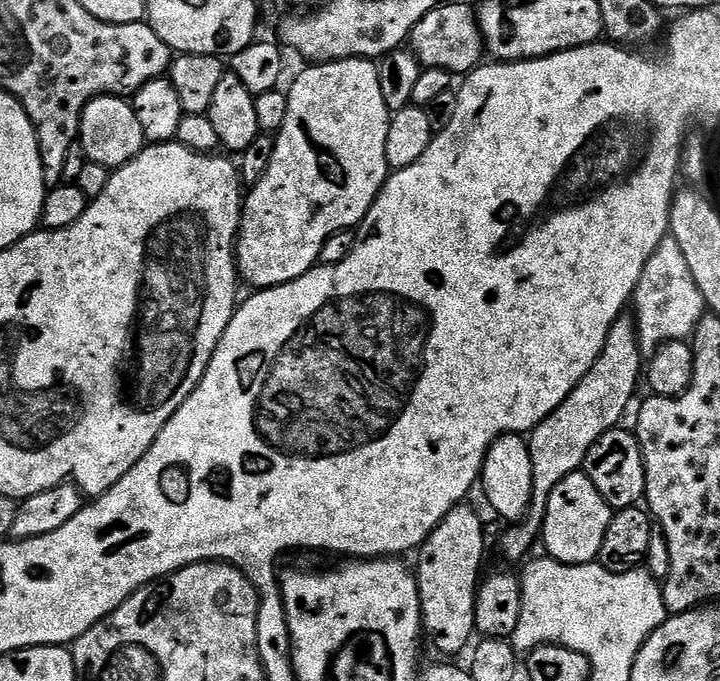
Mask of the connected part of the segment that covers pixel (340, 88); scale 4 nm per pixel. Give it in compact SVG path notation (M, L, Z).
M371 59L313 63L305 72L297 74L296 81L293 82L292 88L287 89L287 94L286 122L282 122L279 132L275 133L276 145L274 154L270 158L270 166L266 166L263 178L247 189L240 210L240 230L236 233L236 271L243 283L245 280L246 283L253 284L251 287L256 290L273 288L296 280L311 268L317 267L326 238L330 238L335 232L355 229L370 210L372 203L376 201L377 194L384 189L384 184L390 175L386 162L386 134L390 130L390 113L386 106L386 98L382 98L382 86L378 86L378 67Z

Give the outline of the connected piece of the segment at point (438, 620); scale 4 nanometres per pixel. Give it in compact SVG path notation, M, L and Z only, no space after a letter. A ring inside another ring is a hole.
M460 503L448 512L443 521L432 531L428 539L420 545L416 564L414 563L414 575L416 585L420 591L420 618L422 632L428 640L441 652L441 657L456 658L464 647L469 647L468 639L476 632L476 589L482 579L480 567L484 564L484 528L479 516L470 504Z

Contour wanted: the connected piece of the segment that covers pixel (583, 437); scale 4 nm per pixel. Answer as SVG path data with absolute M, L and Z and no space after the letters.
M622 314L610 326L610 334L606 334L606 342L602 346L602 354L598 354L594 366L590 366L590 370L584 375L582 382L578 382L575 390L560 403L558 410L554 410L537 428L532 429L527 437L530 462L534 466L532 504L528 508L526 515L518 522L505 527L508 529L500 536L500 552L506 559L521 559L520 561L523 561L531 553L532 546L537 543L544 526L544 515L550 498L550 490L554 490L554 486L558 486L558 482L562 482L562 478L566 478L570 473L581 471L590 446L594 446L594 442L598 442L598 438L602 438L602 434L606 434L623 421L620 419L623 418L624 411L627 410L628 403L631 402L632 395L636 392L636 387L639 384L641 387L642 384L642 360L640 364L640 359L642 359L642 353L640 339L636 334L636 321L631 315Z

